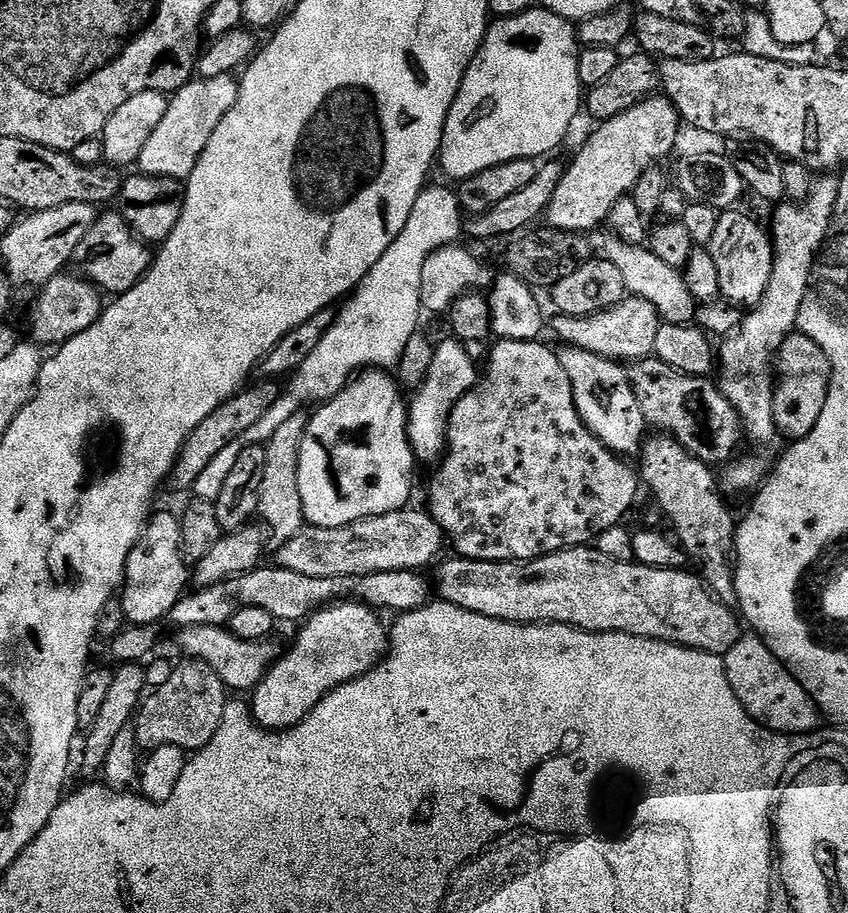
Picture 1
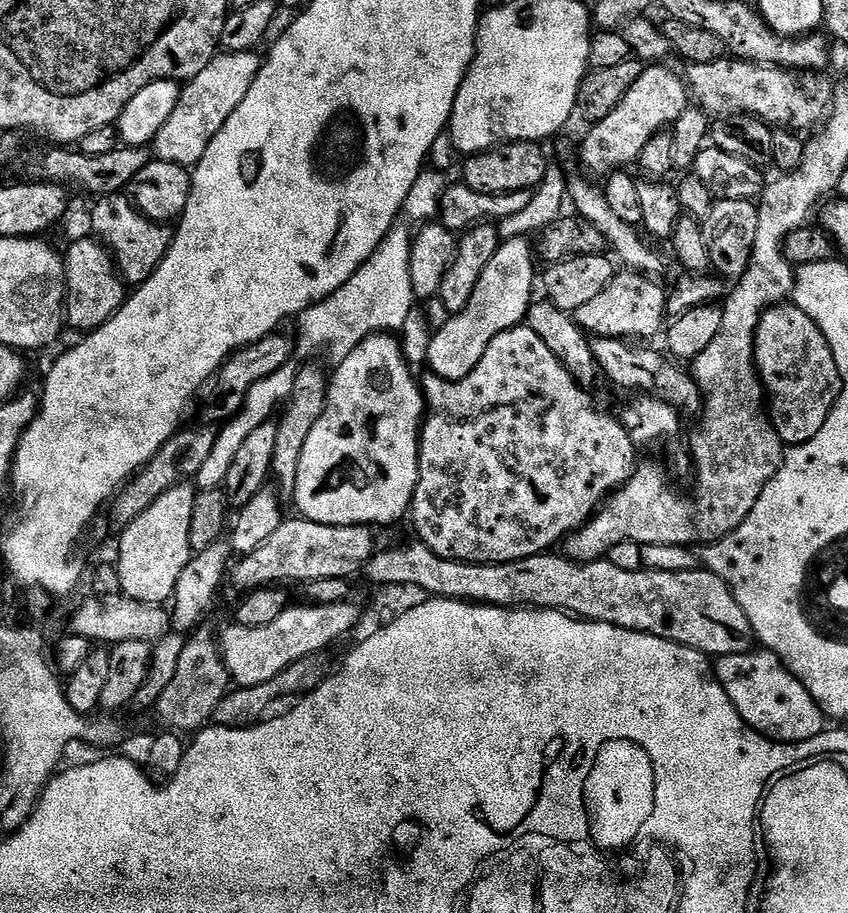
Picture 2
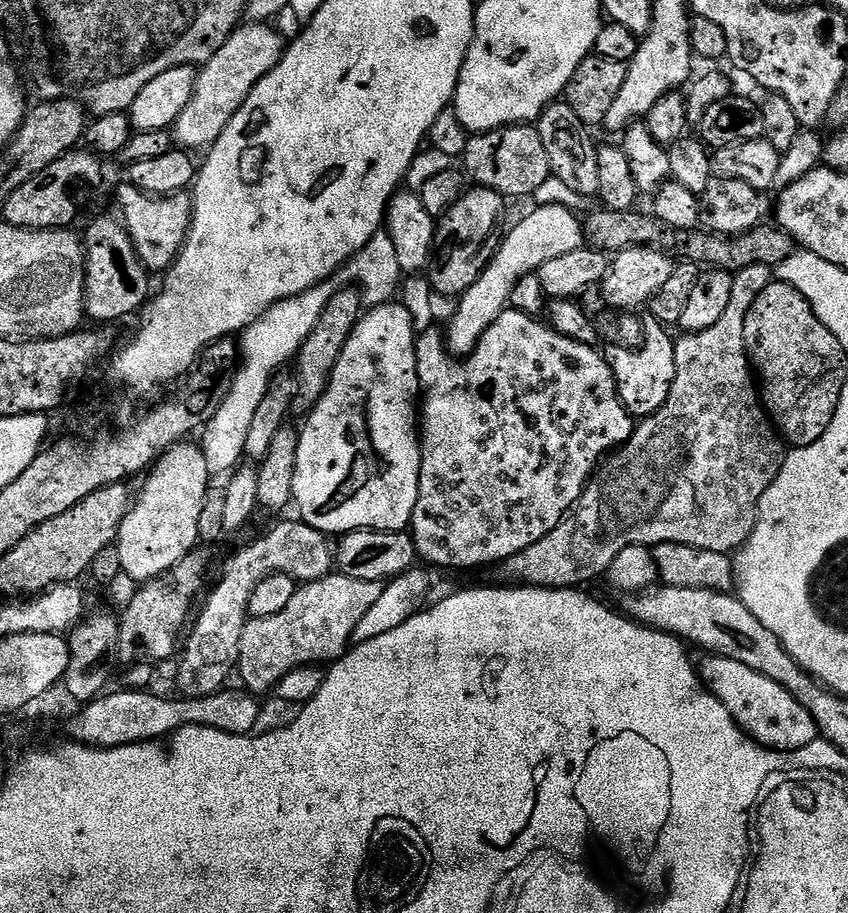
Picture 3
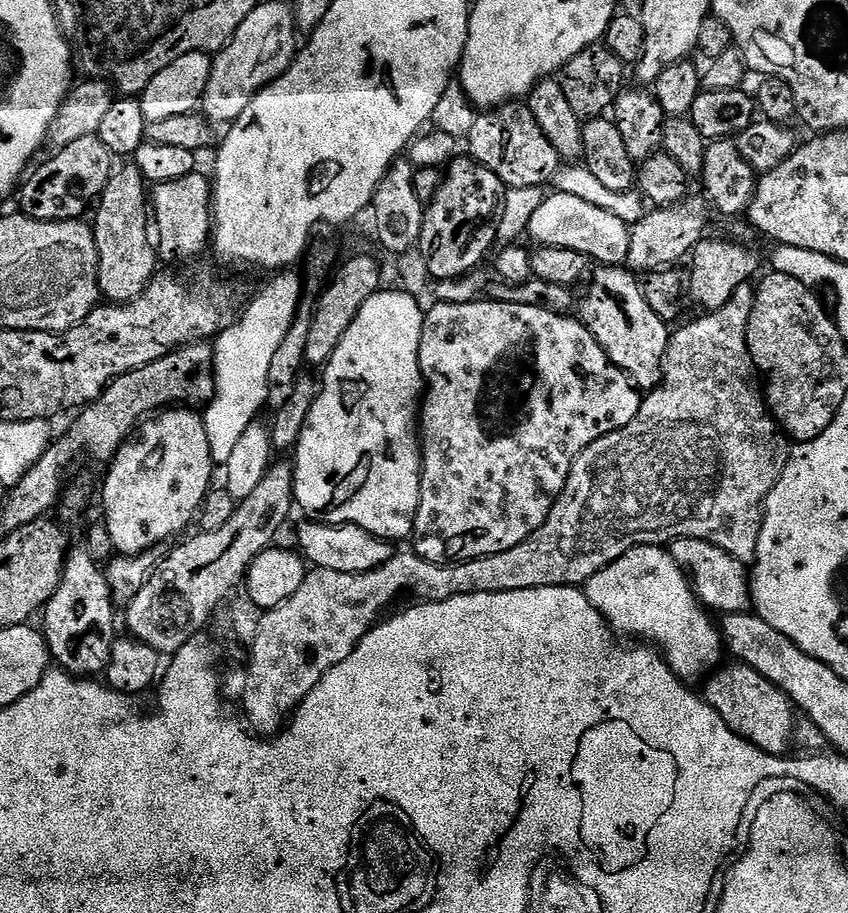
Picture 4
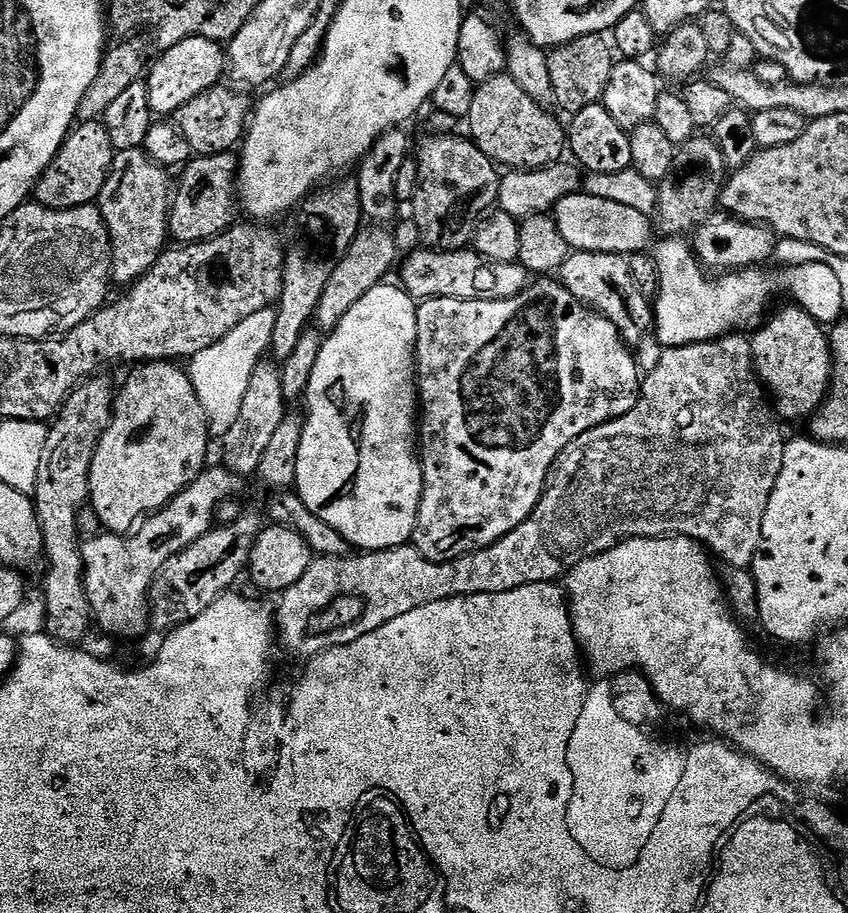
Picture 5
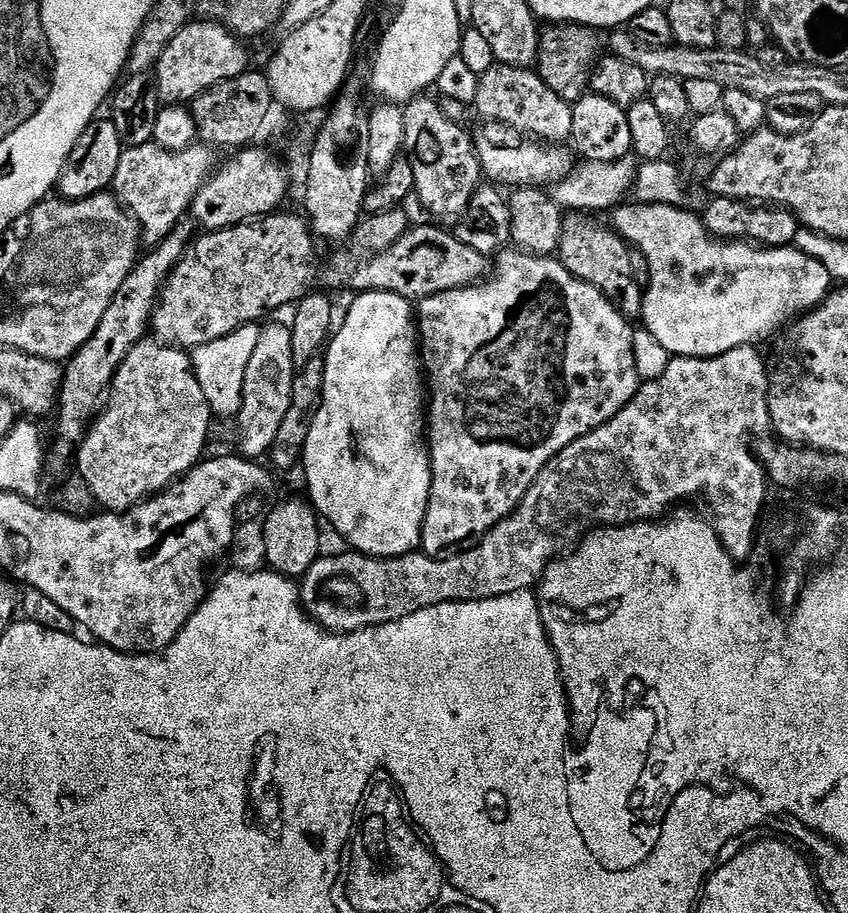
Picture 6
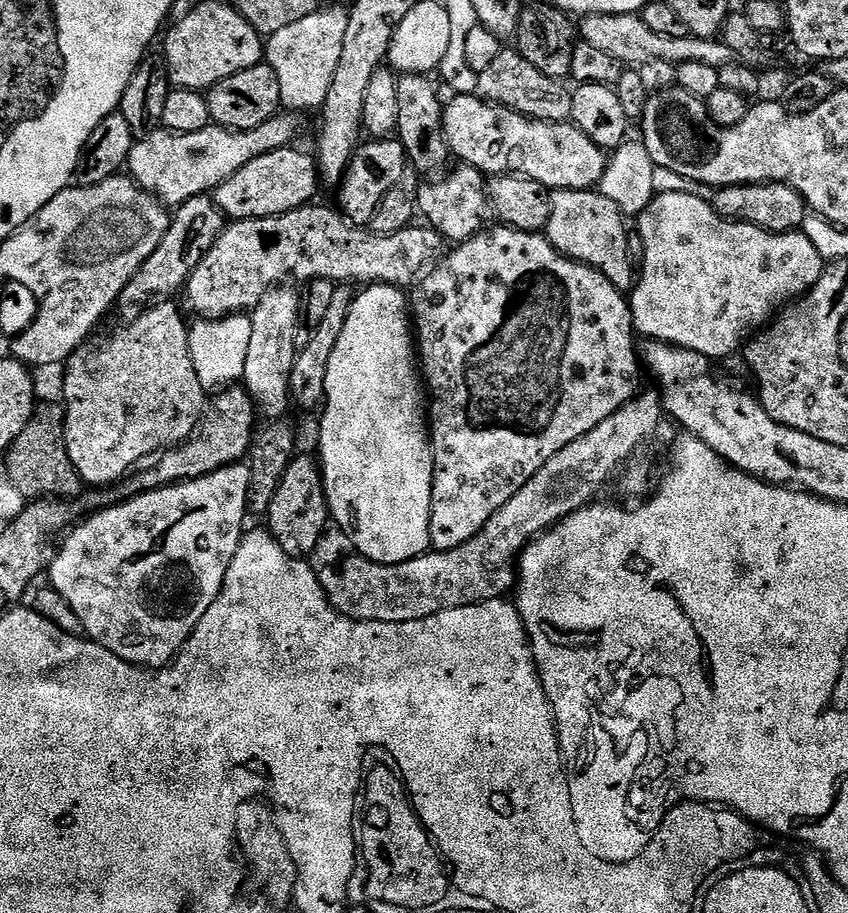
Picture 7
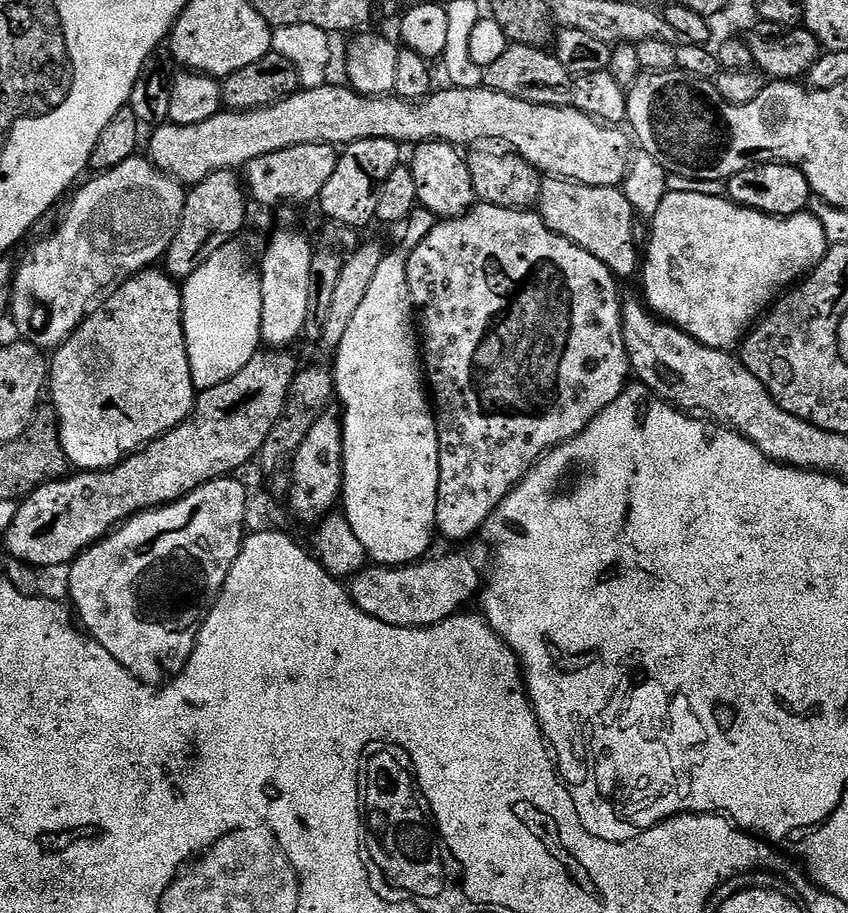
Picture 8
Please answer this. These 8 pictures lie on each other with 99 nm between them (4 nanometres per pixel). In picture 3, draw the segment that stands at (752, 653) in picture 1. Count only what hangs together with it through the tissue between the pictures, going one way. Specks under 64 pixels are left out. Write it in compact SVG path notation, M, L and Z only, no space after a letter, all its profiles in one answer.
M708 654L703 658L705 660L700 664L699 683L714 698L718 698L722 706L726 706L736 725L763 748L773 752L793 752L802 750L802 746L810 746L810 742L818 738L818 723L789 690L775 682L772 674L751 669L747 659L734 662L734 658L715 654Z

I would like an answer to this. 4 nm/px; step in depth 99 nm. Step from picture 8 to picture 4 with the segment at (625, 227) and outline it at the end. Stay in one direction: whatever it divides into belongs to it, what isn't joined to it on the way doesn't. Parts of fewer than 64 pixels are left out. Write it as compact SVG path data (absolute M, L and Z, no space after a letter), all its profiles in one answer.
M600 266L591 273L587 284L588 293L585 294L584 305L581 306L580 313L578 313L580 323L588 327L590 334L594 334L598 346L602 346L602 350L607 354L612 366L623 370L637 389L651 390L659 386L664 380L664 355L668 349L670 328L647 305L644 289L637 273L624 266Z

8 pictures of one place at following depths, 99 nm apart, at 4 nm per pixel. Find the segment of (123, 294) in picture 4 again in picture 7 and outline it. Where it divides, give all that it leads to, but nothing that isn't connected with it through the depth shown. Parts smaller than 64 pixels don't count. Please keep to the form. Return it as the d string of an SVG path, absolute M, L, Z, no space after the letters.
M277 114L271 116L266 122L262 122L262 126L254 126L254 130L242 130L241 132L232 132L214 123L202 130L194 130L194 134L157 130L135 141L130 150L126 172L141 188L160 199L161 204L179 206L185 204L190 198L211 193L219 188L231 176L238 174L238 170L242 170L246 162L254 162L254 158L262 158L262 154L270 154L279 148L289 147L295 141L292 140L296 136L295 118L297 117L292 114Z

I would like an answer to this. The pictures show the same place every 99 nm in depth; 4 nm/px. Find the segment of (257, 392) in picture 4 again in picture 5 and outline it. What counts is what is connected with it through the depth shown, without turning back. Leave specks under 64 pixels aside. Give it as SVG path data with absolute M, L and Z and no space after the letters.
M275 307L258 310L258 314L250 314L246 322L238 322L234 330L226 334L218 342L214 342L197 356L191 357L186 371L192 378L192 385L198 394L198 402L206 410L206 418L213 437L222 438L228 430L238 422L238 414L242 414L242 402L246 392L250 390L250 380L260 361L272 347L272 335L276 329L277 309Z

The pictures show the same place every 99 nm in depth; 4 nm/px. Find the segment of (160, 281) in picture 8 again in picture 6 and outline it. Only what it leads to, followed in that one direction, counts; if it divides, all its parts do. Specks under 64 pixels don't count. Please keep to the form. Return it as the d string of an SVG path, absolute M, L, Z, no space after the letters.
M145 338L130 350L130 354L126 354L122 366L118 366L116 377L106 393L106 403L84 436L74 464L101 509L112 514L128 512L165 488L172 487L200 463L205 455L212 420L214 413L206 402L206 394L202 394L202 386L198 386L191 355L179 346Z

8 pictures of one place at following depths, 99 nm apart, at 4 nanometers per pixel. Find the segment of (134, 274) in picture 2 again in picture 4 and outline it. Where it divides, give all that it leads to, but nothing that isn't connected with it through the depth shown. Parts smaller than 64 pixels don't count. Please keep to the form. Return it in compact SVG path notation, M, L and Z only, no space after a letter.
M197 170L178 178L174 182L155 185L150 192L150 220L154 225L154 243L156 254L161 261L176 264L179 260L192 260L210 248L212 239L212 180L204 177L203 171Z

